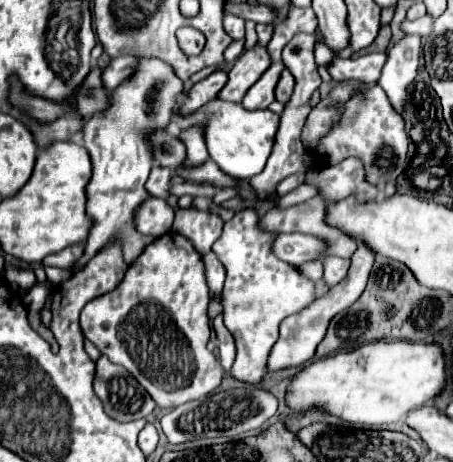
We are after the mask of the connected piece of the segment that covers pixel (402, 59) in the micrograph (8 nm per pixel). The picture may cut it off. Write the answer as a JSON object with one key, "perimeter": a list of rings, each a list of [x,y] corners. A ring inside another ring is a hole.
{"perimeter":[[[419,35],[403,37],[389,49],[381,77],[377,81],[377,85],[387,93],[391,107],[399,115],[405,113],[407,87],[417,77],[419,55],[421,55],[421,37]]]}

